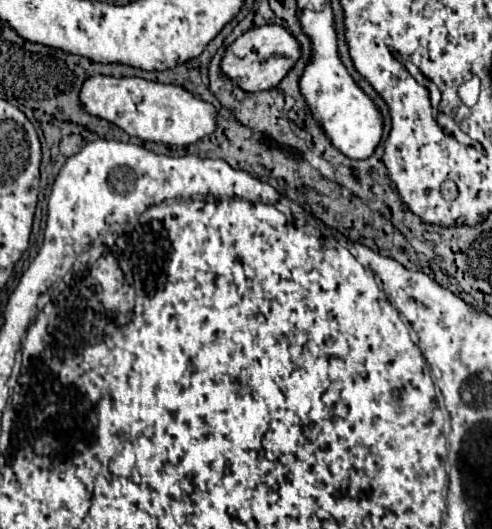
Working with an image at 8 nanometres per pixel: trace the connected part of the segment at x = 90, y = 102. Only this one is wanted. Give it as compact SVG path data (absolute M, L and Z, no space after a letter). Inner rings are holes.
M92 76L82 86L80 100L90 114L120 126L124 132L138 136L140 140L186 146L214 134L216 130L218 110L210 102L174 84L150 82L144 78Z

